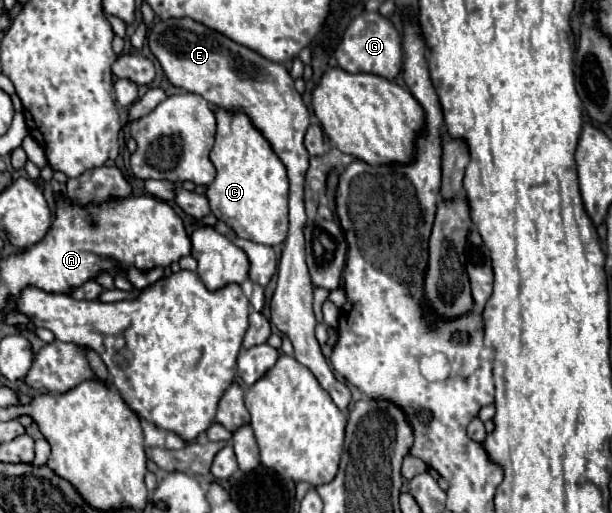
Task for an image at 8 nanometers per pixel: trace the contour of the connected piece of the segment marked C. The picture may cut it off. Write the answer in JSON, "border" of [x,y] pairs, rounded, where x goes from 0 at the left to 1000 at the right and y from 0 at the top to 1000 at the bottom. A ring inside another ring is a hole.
{"border":[[[355,205],[345,212],[355,232],[355,263],[345,290],[345,314],[355,329],[355,345],[338,365],[338,388],[348,419],[381,442],[397,466],[430,478],[462,474],[472,439],[472,349],[466,322],[397,216],[374,216]]]}

